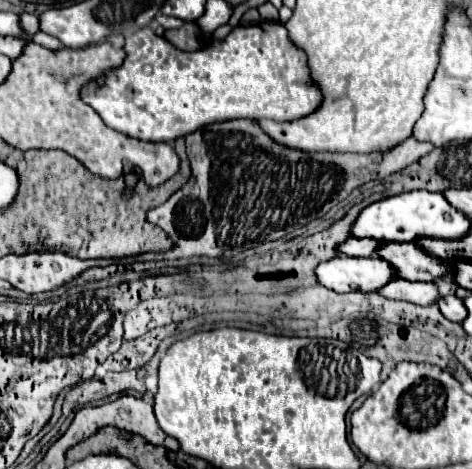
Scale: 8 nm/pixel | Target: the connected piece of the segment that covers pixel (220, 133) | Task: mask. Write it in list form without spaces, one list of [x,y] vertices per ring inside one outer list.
[[[234,119],[212,123],[186,135],[186,149],[192,161],[192,177],[164,203],[147,213],[150,223],[162,227],[178,245],[168,251],[168,259],[184,257],[234,257],[240,251],[252,249],[282,239],[284,235],[304,227],[306,223],[324,217],[334,205],[344,201],[354,189],[372,179],[384,179],[418,161],[434,149],[410,135],[388,153],[308,153],[280,147],[260,131],[254,119]]]

